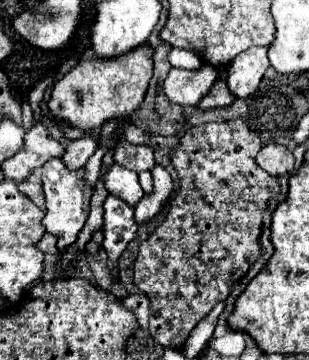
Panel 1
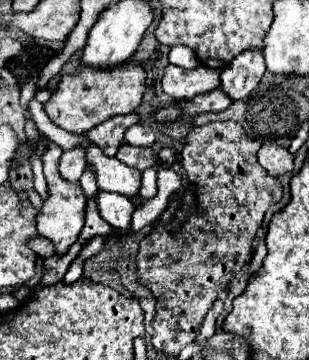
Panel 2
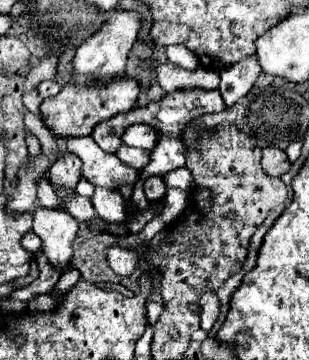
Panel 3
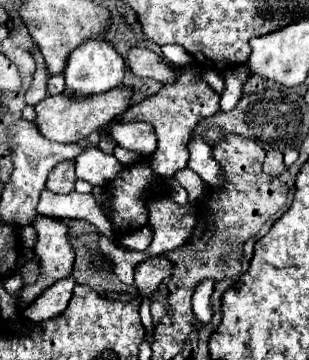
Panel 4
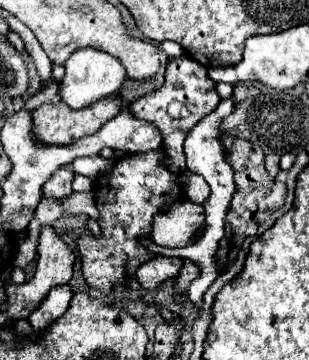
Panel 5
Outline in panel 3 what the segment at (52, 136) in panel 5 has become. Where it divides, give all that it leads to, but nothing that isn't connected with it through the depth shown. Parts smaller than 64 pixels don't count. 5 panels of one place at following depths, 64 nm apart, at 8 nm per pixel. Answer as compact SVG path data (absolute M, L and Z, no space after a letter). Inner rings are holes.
M126 76L116 80L116 84L108 84L108 88L76 88L76 84L66 84L56 96L46 98L40 104L42 122L52 132L54 138L90 136L96 124L100 124L120 112L130 112L130 108L136 106L138 92L140 92L140 84Z

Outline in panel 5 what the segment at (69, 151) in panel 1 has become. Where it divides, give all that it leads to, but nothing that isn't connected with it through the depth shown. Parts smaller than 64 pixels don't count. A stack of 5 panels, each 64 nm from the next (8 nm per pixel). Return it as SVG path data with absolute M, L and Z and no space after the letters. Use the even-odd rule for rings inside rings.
M64 166L60 170L56 170L50 180L42 186L42 194L46 198L52 198L52 200L60 200L60 198L66 198L72 194L72 178L74 178L74 172L72 172L72 166Z

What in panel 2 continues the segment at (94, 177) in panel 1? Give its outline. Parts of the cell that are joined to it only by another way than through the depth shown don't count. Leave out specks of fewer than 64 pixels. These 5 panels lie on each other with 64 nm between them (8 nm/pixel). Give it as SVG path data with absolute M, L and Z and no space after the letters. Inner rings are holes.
M86 168L86 172L82 174L82 178L80 178L80 186L82 186L86 198L92 198L92 196L98 192L98 188L96 188L96 180L94 180L90 168Z

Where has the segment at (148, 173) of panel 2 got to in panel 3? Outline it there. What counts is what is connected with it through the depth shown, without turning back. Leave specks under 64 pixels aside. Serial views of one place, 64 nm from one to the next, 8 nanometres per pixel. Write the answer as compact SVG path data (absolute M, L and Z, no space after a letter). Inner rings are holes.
M156 176L148 178L148 180L144 182L144 194L146 194L146 198L148 198L150 202L164 198L164 194L166 194L164 180L162 180L162 178L156 178Z

